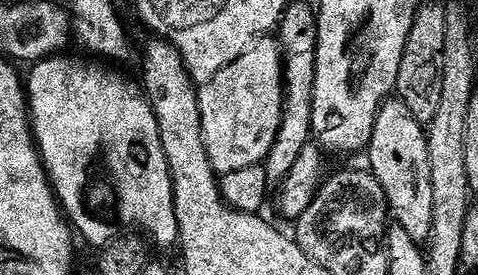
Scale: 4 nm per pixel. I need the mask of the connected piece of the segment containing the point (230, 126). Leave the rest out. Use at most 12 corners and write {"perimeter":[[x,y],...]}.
{"perimeter":[[262,37],[200,84],[218,176],[264,164],[285,81]]}

